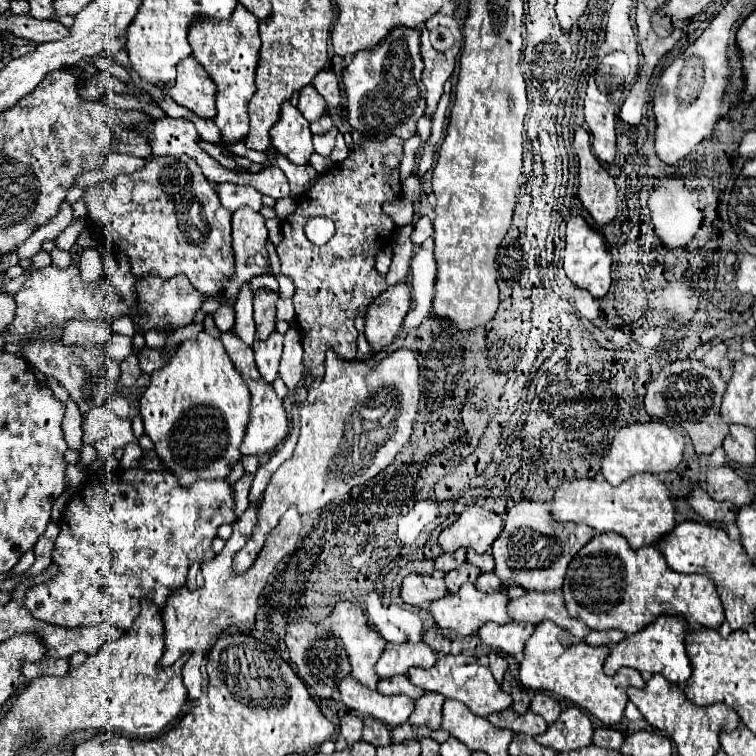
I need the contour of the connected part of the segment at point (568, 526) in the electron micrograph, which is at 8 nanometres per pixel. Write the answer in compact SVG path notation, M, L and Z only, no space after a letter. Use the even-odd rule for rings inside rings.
M521 501L507 515L503 515L505 529L501 537L493 543L493 557L497 561L495 575L501 581L519 583L525 589L535 591L557 591L563 585L567 565L585 547L595 531L589 525L573 525L573 523L555 523L551 519L549 503L533 503Z

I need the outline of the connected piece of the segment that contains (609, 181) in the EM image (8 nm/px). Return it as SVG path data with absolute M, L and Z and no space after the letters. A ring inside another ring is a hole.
M577 129L573 145L579 157L579 199L595 223L603 227L617 215L615 181L595 157L585 129Z

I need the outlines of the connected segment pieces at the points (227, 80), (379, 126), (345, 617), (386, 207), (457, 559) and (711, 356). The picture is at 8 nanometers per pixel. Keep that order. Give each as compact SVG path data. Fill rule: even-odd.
M237 5L227 21L199 19L193 21L189 29L189 45L193 47L193 57L211 73L217 85L217 117L215 125L221 129L225 143L237 143L245 137L249 129L247 103L253 95L253 77L259 61L259 19L253 17L243 5Z
M395 29L385 45L373 49L373 53L357 53L351 65L343 73L345 95L347 95L347 119L355 131L369 139L385 141L389 135L397 135L403 141L415 135L415 125L425 111L425 87L421 85L421 55L419 55L419 33L417 29Z
M349 601L337 603L335 609L333 609L333 613L331 613L331 619L333 619L333 625L331 625L333 635L341 637L343 647L345 647L345 651L347 651L347 655L349 655L349 661L351 661L351 667L353 667L351 675L353 675L357 681L361 681L365 687L377 689L379 677L377 677L377 673L375 673L375 663L377 663L377 659L381 657L381 651L385 649L387 641L385 641L377 631L373 631L373 629L369 627L365 613L363 613L361 607L355 605L355 603L349 603Z
M405 195L397 197L391 203L383 203L383 211L393 219L393 223L397 227L409 225L413 221L413 205L411 205L411 201Z
M457 549L455 553L443 553L437 561L435 561L435 569L443 571L443 573L449 573L457 567L461 567L465 563L465 555L467 551L465 549Z
M717 343L705 355L703 362L705 365L709 365L709 367L715 367L715 369L731 369L733 367L733 359L729 359L727 353L729 353L729 347L725 343Z

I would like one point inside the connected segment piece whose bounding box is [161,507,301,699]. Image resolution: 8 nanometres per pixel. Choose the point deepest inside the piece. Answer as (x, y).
(192, 619)

